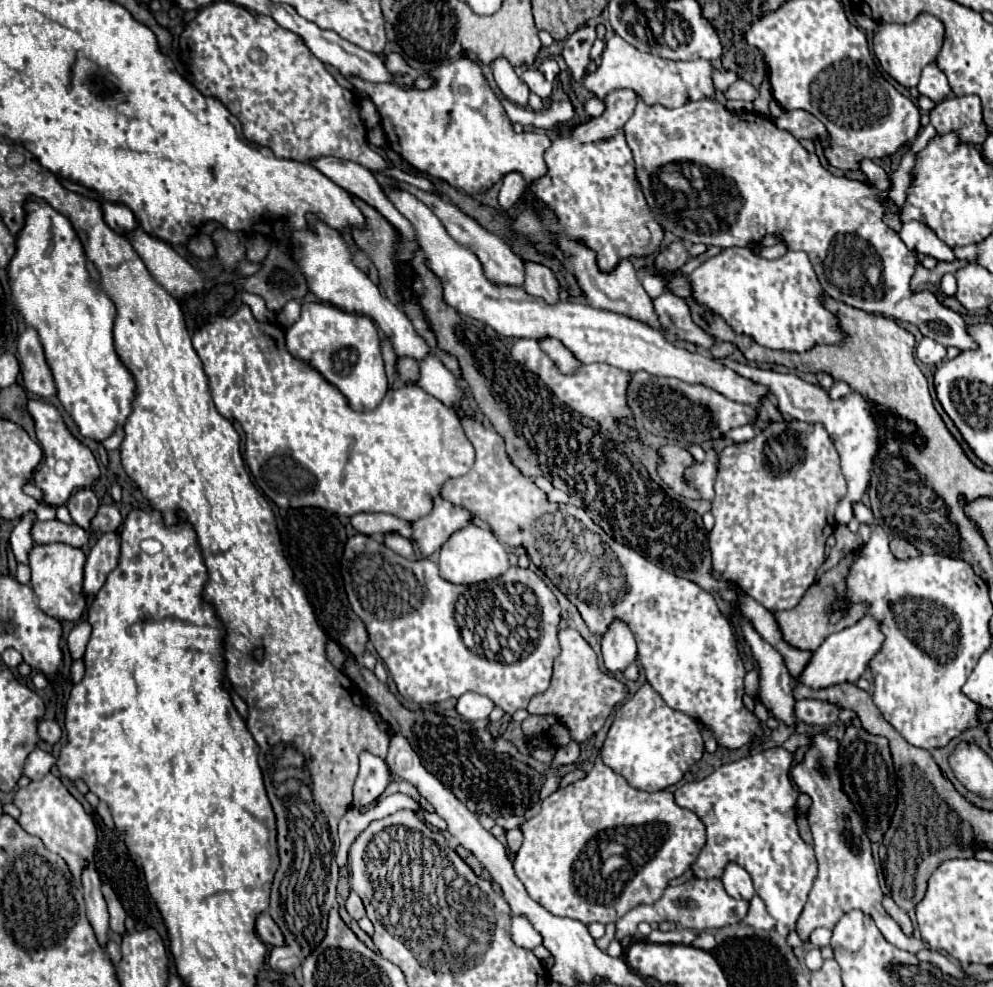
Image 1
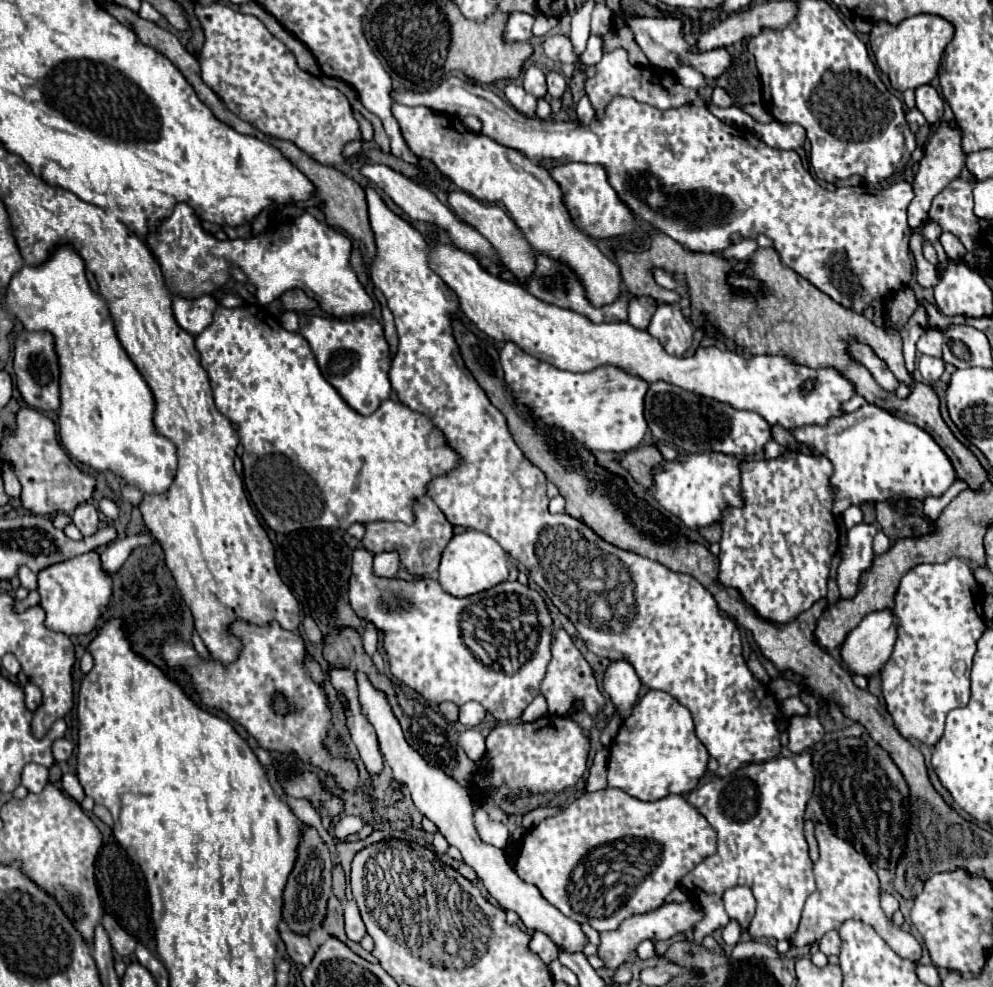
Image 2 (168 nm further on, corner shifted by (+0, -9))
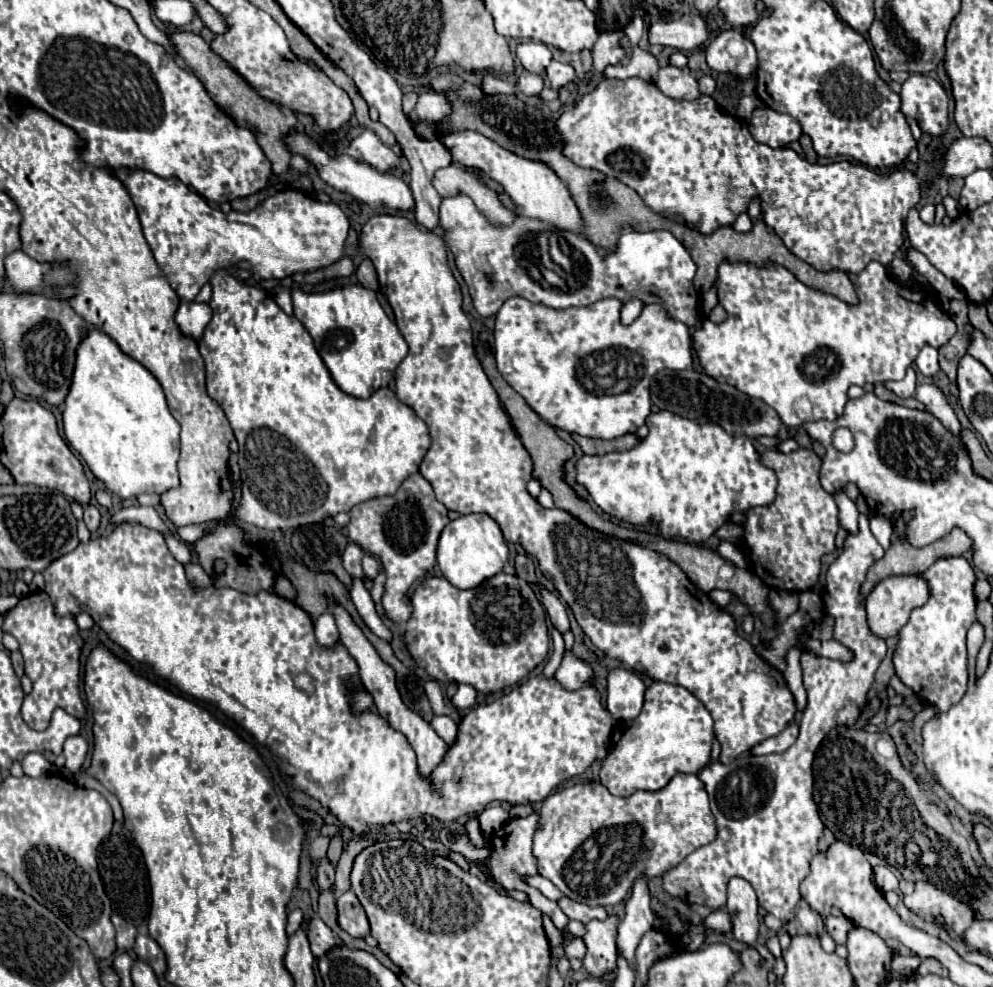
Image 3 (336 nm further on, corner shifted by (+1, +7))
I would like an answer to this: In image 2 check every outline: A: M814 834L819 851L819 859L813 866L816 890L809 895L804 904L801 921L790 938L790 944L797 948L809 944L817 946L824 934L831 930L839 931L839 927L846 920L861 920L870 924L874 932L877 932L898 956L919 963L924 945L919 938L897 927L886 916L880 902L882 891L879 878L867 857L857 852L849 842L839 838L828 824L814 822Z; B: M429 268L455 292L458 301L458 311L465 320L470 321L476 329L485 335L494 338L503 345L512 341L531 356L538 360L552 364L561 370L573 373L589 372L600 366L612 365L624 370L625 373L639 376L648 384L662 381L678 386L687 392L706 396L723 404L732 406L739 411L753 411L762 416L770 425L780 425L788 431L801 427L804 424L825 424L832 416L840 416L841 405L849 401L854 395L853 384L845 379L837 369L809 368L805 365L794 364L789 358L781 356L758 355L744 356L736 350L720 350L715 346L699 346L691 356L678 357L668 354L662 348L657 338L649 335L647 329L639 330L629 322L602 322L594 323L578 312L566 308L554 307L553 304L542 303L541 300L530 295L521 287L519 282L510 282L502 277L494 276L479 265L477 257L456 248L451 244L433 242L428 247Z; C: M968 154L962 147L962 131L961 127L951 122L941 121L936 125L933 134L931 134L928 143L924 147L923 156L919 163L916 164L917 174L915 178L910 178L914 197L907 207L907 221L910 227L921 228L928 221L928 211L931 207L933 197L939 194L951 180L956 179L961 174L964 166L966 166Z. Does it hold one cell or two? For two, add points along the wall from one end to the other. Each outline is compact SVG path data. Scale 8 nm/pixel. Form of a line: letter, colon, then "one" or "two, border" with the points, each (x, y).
A: one
B: one
C: one

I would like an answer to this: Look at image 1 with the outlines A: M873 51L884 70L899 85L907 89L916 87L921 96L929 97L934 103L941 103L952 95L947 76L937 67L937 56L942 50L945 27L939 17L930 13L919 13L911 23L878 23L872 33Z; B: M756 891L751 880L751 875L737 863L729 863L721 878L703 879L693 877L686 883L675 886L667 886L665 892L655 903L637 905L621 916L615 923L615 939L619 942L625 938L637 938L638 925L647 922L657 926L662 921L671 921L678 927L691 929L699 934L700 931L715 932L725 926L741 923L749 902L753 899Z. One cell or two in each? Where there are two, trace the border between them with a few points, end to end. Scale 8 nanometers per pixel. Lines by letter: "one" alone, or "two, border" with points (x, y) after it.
A: two, border (935, 62), (931, 62), (921, 71), (916, 86)
B: two, border (720, 878), (724, 890), (729, 895), (738, 899), (743, 898), (748, 902)

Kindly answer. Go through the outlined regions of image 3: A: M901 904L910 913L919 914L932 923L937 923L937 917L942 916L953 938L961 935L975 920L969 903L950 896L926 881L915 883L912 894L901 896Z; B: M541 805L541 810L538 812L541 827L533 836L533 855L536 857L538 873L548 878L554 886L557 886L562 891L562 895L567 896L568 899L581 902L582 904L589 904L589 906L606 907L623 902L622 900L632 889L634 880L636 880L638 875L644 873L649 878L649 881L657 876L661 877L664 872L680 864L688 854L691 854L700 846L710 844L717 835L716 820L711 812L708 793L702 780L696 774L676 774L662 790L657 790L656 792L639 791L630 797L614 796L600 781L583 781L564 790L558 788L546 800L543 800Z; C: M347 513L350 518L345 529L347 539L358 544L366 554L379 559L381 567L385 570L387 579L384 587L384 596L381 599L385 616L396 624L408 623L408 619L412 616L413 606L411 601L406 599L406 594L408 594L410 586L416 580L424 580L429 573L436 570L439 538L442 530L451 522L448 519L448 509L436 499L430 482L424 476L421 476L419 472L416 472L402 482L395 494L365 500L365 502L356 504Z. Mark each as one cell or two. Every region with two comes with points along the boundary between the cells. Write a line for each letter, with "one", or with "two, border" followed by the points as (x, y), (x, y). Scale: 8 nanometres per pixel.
A: one
B: one
C: one

